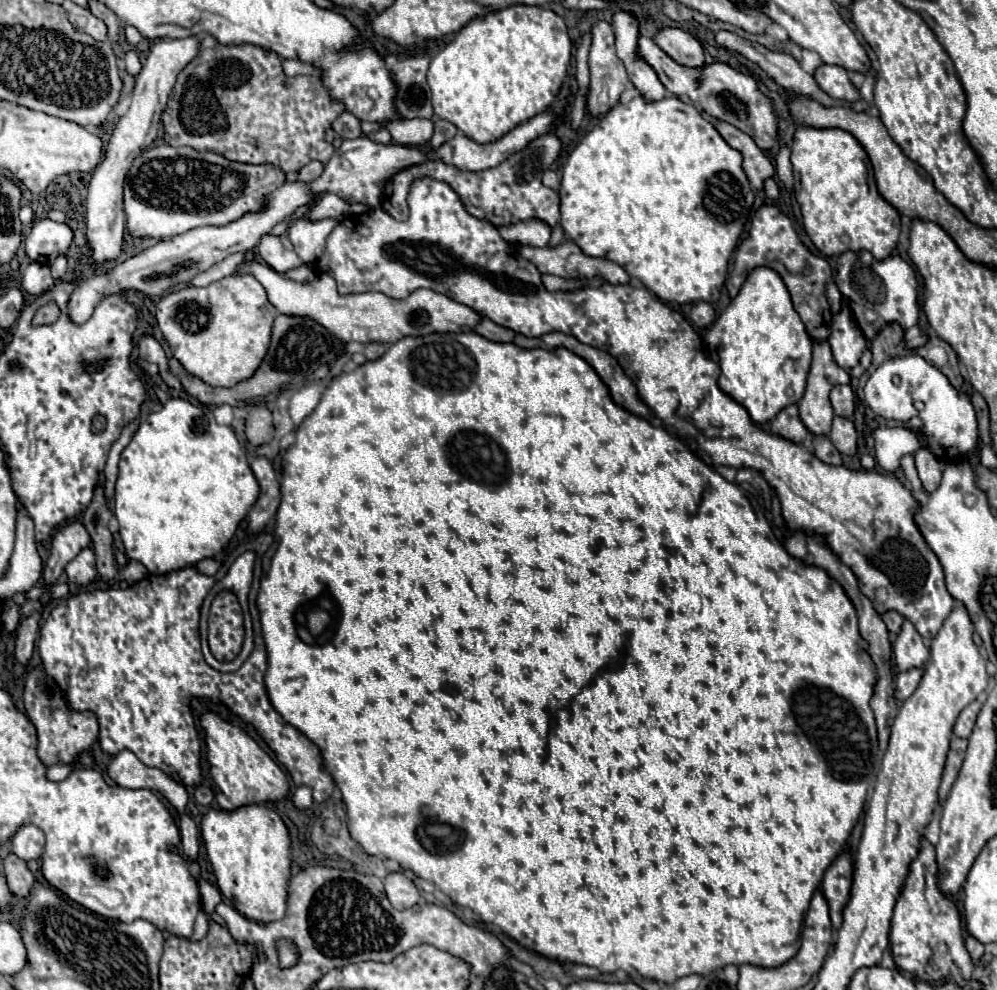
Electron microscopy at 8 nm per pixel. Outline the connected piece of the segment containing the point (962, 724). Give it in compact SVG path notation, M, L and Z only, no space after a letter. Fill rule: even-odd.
M971 702L961 714L959 714L959 718L957 718L957 722L955 722L955 728L953 728L953 732L955 732L955 736L961 736L961 738L969 738L969 734L973 732L973 722L977 720L977 714L981 712L981 702Z

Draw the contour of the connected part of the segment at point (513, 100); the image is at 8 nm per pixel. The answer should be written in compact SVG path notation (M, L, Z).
M509 6L499 12L491 12L483 18L471 20L459 34L431 58L427 82L433 92L435 116L455 124L467 138L475 142L495 142L501 134L507 134L517 122L547 110L571 66L571 40L565 22L549 8L539 6Z

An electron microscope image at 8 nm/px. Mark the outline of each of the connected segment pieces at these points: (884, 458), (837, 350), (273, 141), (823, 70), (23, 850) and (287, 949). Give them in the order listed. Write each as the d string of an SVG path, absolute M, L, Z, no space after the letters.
M878 427L873 432L875 458L883 470L897 470L899 460L907 454L909 446L919 444L919 436L904 427Z
M843 306L841 312L837 312L833 316L831 334L829 334L827 340L829 340L829 346L831 346L835 362L843 370L849 370L849 368L857 366L861 354L867 348L865 336L859 330L859 326L853 320L853 314L851 314L851 310L847 306Z
M215 44L215 48L207 48L207 50L199 50L199 56L189 62L183 72L179 74L177 78L177 84L169 96L169 104L167 104L167 110L163 112L163 128L165 128L165 134L167 134L167 142L171 146L191 146L199 152L203 150L211 150L211 152L217 152L221 156L225 156L227 160L233 160L233 162L241 162L241 164L273 164L277 168L281 168L283 172L297 172L299 168L303 168L305 164L309 164L311 160L319 160L321 164L327 164L331 154L333 154L333 146L325 142L325 130L331 128L333 120L345 110L345 104L341 100L335 100L331 98L329 90L325 90L325 84L321 78L315 78L315 76L295 76L295 78L289 78L285 76L283 68L281 68L281 58L271 52L271 50L263 50L259 46L249 46L249 44L243 44L243 46L221 46L221 44Z
M823 64L815 74L813 78L817 80L819 88L825 90L831 98L835 100L845 100L845 102L857 102L861 96L859 96L859 90L851 84L849 76L847 76L847 70L841 68L841 66L831 66L831 64Z
M25 824L21 826L15 836L11 838L11 850L13 854L17 854L21 860L37 860L41 858L45 846L45 836L43 832L33 826L33 824Z
M283 940L279 942L279 960L281 960L281 966L293 966L297 962L297 952Z

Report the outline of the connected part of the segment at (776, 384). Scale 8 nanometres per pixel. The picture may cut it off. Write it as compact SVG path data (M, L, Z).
M765 266L755 268L743 282L739 294L711 324L703 340L707 346L717 348L719 366L721 366L721 376L717 382L719 388L725 394L729 394L737 404L741 404L749 412L753 422L765 424L773 420L779 410L801 400L805 392L809 366L811 366L811 338L805 330L805 324L801 322L799 314L791 304L791 296L785 282L775 270L769 270Z

